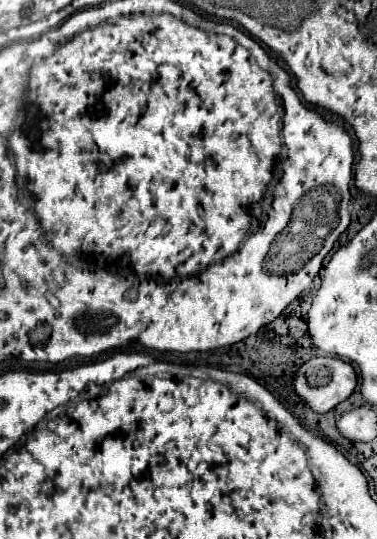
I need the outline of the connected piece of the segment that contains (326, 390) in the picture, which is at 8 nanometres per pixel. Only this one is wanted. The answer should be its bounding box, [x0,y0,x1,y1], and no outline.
[295,357,357,413]

